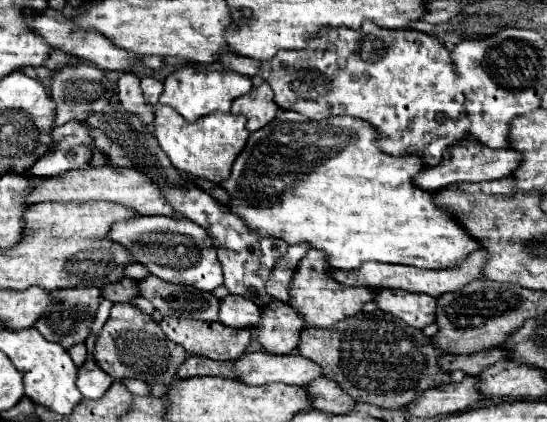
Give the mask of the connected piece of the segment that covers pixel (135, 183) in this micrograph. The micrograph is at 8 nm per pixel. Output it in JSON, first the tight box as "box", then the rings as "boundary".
{"box":[28,167,176,217],"boundary":[[[90,167],[90,169],[76,169],[64,173],[60,177],[42,179],[34,193],[28,199],[30,203],[42,201],[116,201],[126,207],[136,209],[142,215],[166,215],[176,217],[172,205],[162,197],[162,187],[140,169],[124,169],[124,167]]]}

